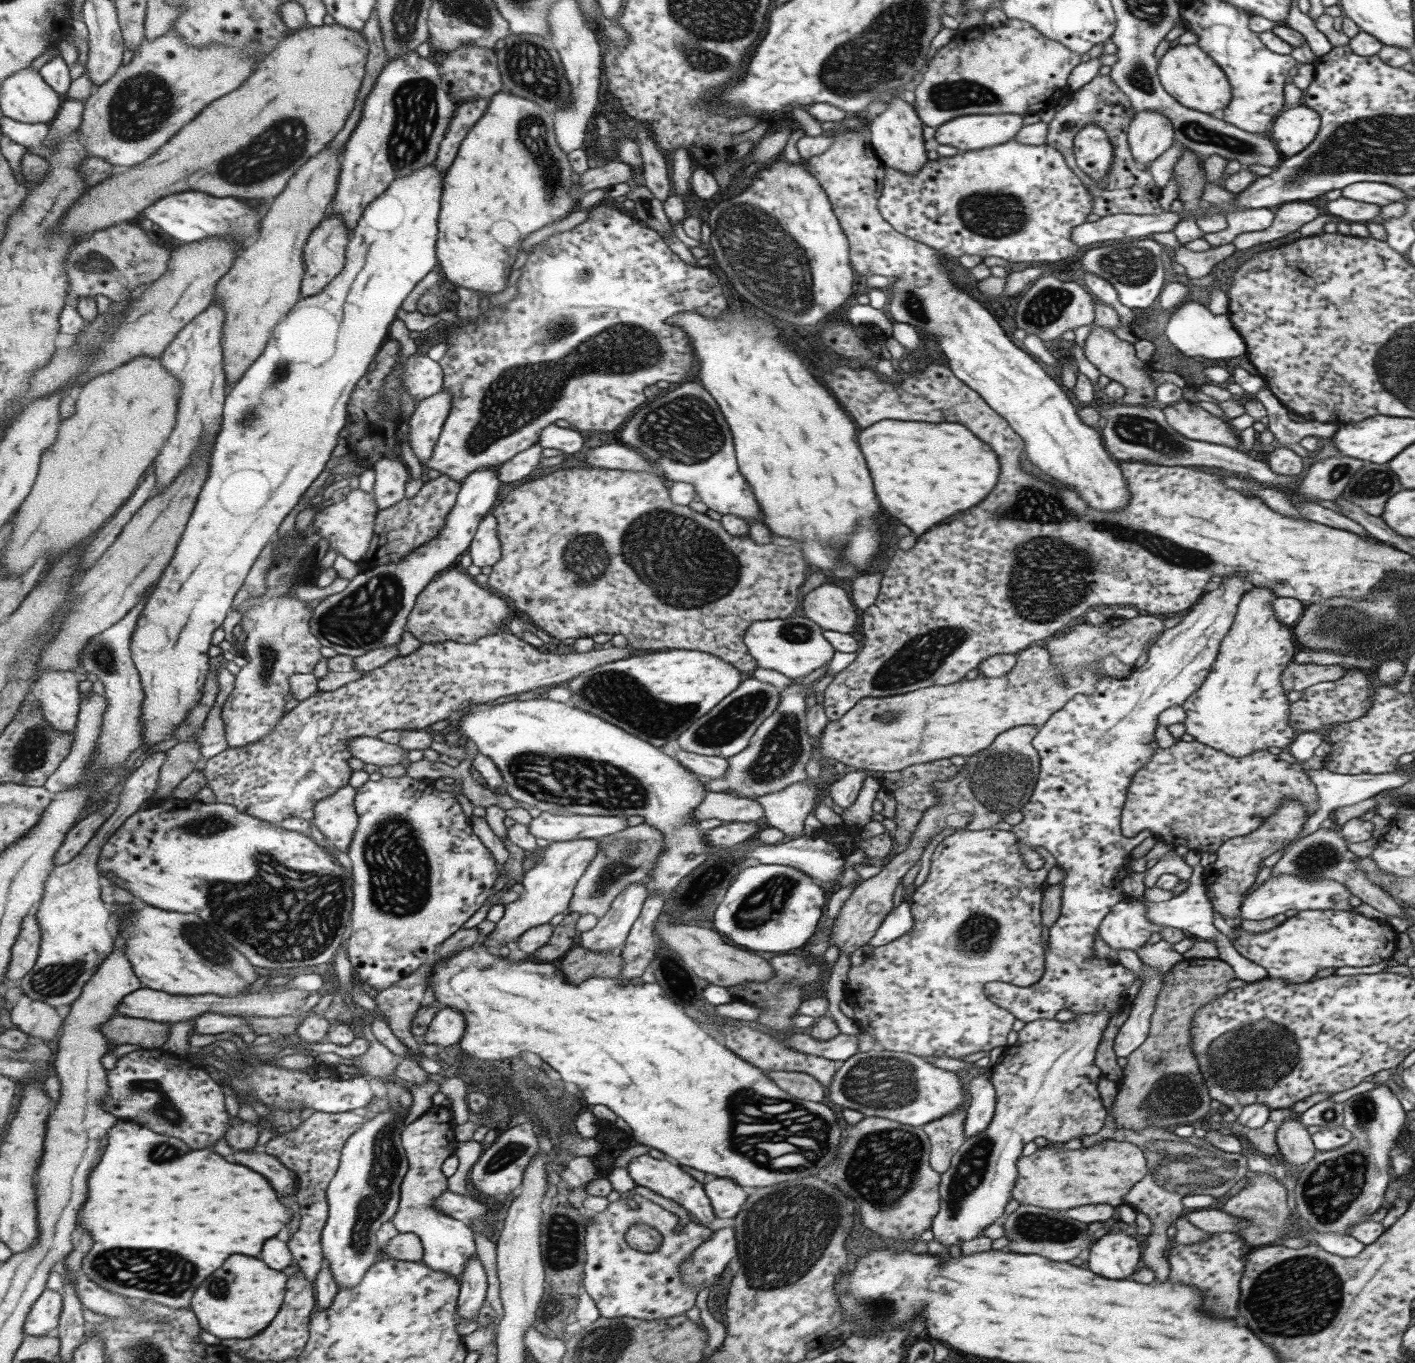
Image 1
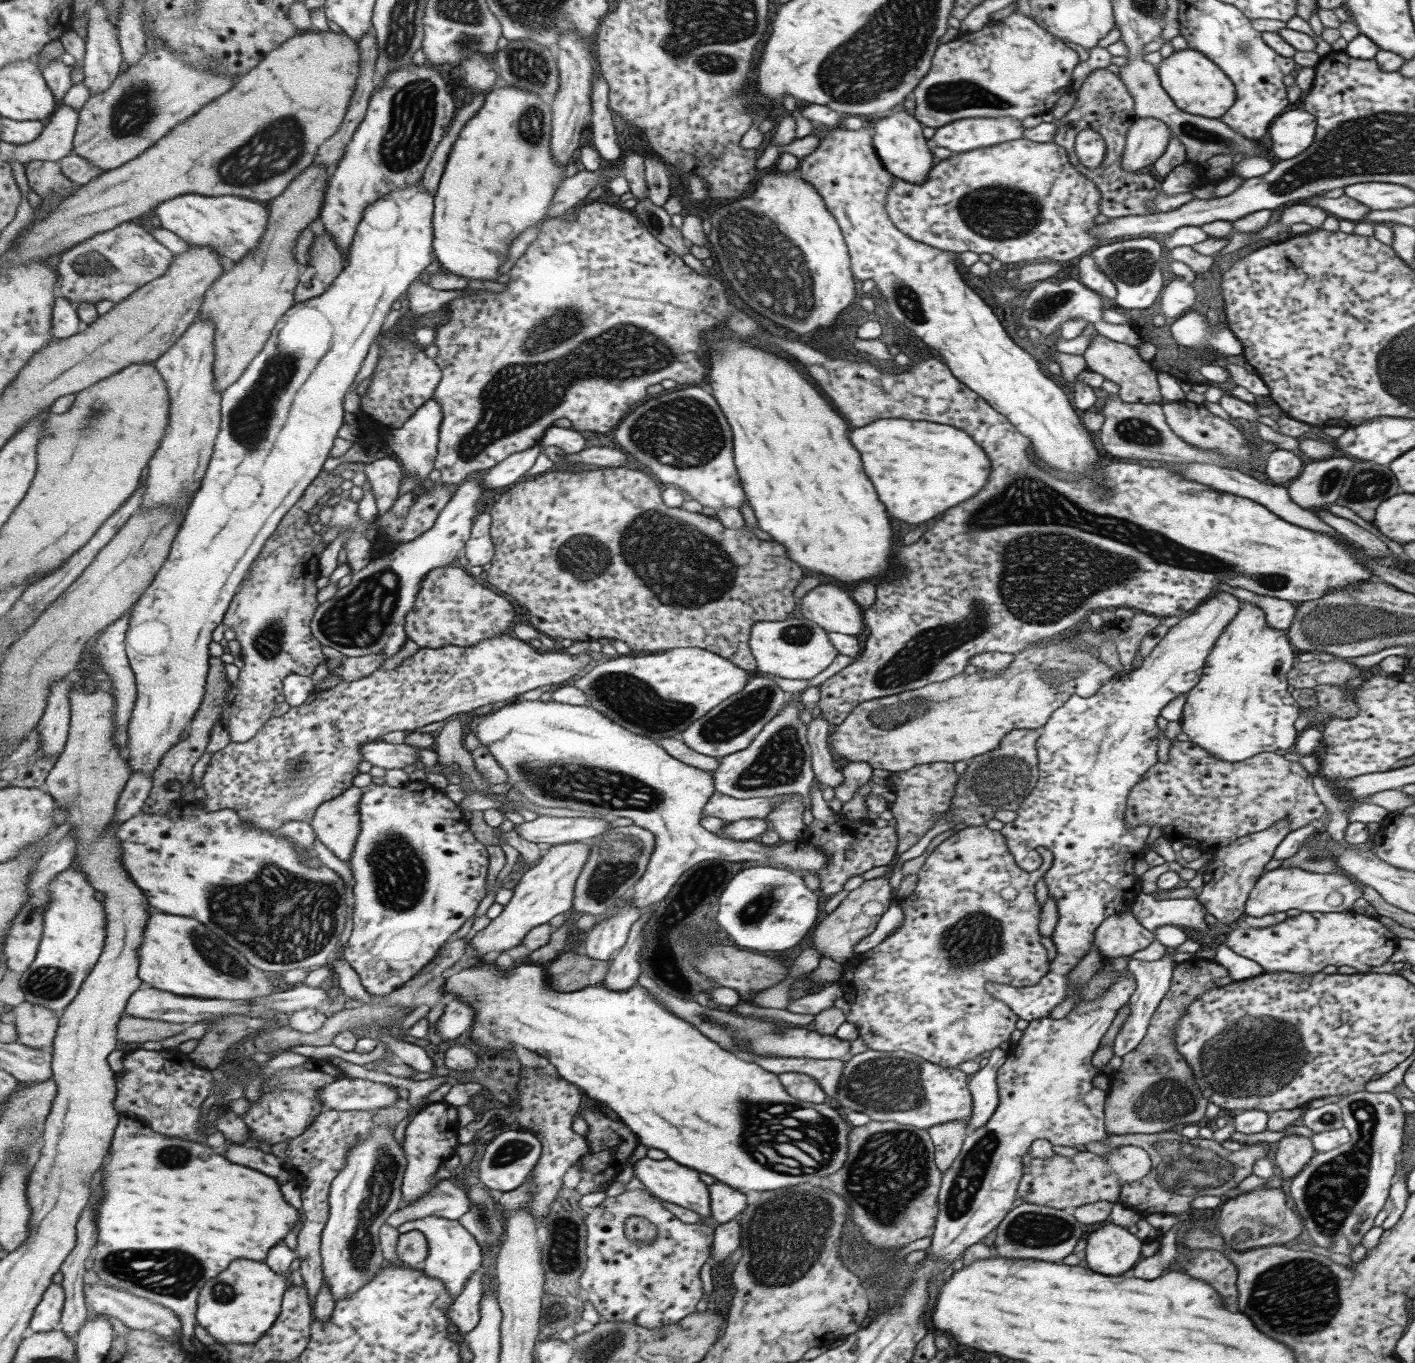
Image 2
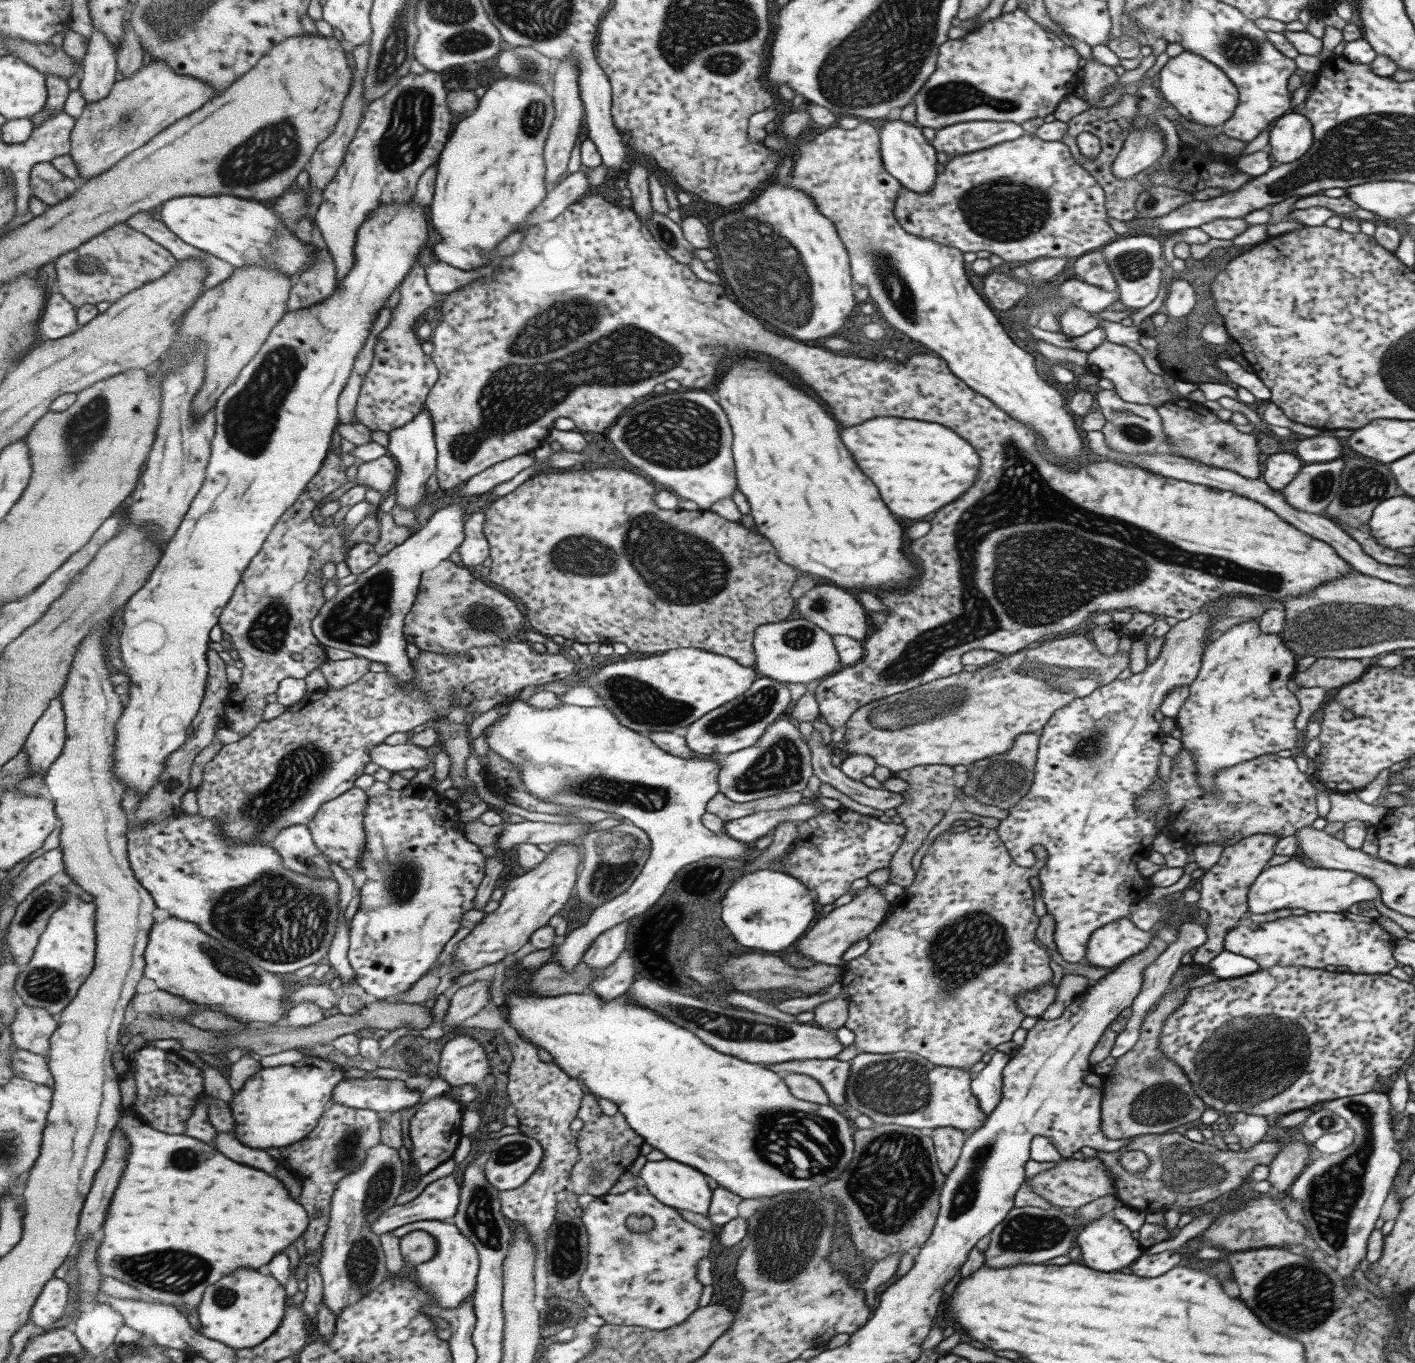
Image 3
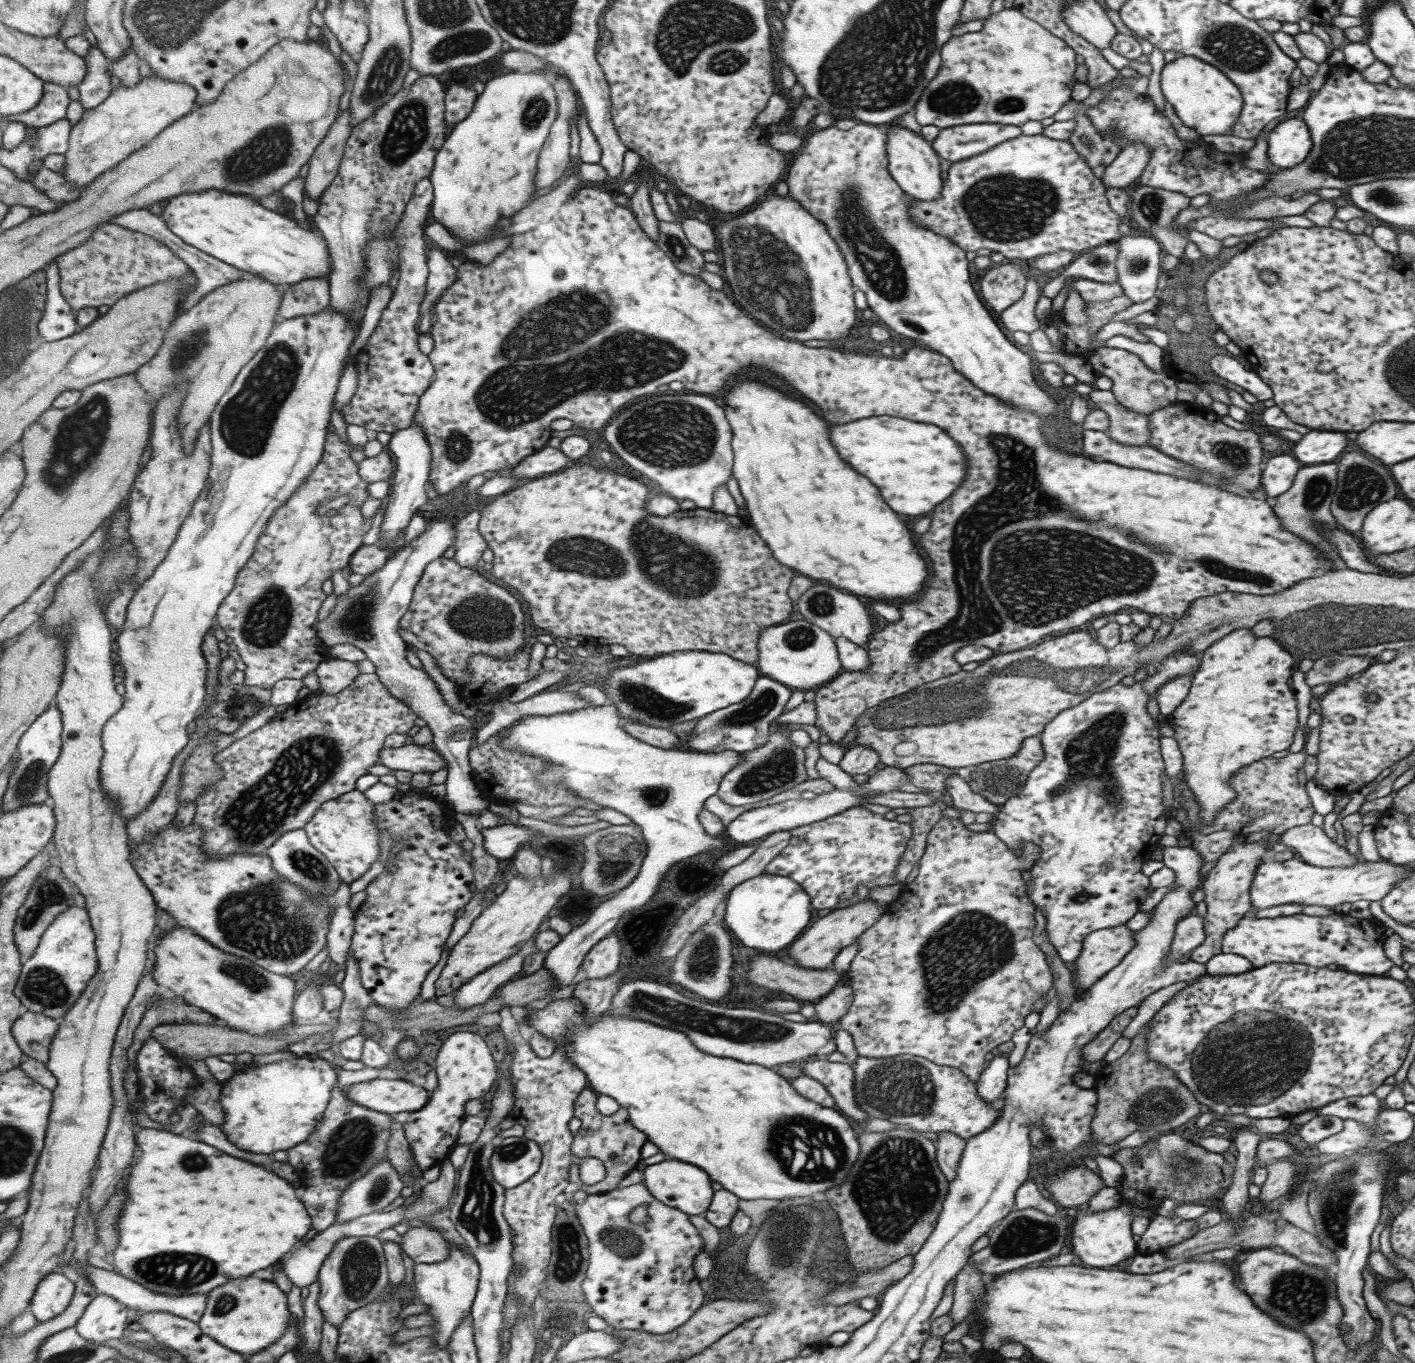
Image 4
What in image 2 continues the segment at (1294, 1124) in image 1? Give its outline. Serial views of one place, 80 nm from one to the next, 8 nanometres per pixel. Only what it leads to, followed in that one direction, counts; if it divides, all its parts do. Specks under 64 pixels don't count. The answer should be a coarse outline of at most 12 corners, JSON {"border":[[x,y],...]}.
{"border":[[1309,1137],[1280,1138],[1272,1159],[1283,1186],[1311,1160]]}

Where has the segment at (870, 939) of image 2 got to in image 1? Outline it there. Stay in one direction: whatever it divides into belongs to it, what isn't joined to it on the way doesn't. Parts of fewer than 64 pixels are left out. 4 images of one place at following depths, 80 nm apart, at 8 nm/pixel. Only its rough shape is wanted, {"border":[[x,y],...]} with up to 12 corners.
{"border":[[902,900],[883,919],[866,944],[883,946],[913,929],[909,905]]}

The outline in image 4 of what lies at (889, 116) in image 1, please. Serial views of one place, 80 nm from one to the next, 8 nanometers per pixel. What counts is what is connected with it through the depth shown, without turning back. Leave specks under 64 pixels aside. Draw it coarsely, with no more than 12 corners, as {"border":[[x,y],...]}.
{"border":[[886,127],[886,166],[910,197],[934,201],[942,180],[930,143]]}

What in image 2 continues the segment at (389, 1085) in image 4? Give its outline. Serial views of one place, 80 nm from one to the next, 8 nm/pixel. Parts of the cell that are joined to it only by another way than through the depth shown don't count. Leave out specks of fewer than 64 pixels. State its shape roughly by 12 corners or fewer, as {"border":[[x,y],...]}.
{"border":[[361,1078],[318,1094],[326,1110],[372,1111],[408,1096]]}

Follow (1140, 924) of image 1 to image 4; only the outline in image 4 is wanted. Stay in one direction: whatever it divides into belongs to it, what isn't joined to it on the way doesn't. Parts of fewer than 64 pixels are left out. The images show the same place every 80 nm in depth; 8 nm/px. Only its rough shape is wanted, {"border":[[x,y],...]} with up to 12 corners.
{"border":[[1125,925],[1084,937],[1077,991],[1091,988],[1134,946]]}

